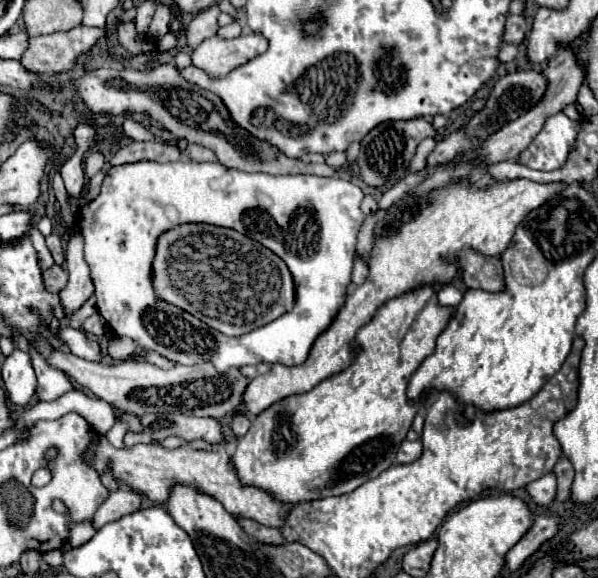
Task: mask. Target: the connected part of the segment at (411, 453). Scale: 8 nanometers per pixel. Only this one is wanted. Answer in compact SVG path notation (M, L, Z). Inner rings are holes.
M405 440L405 442L401 444L399 452L397 452L397 462L399 462L399 464L411 464L411 462L415 462L415 460L421 456L421 452L423 452L421 440L415 440L415 442Z

